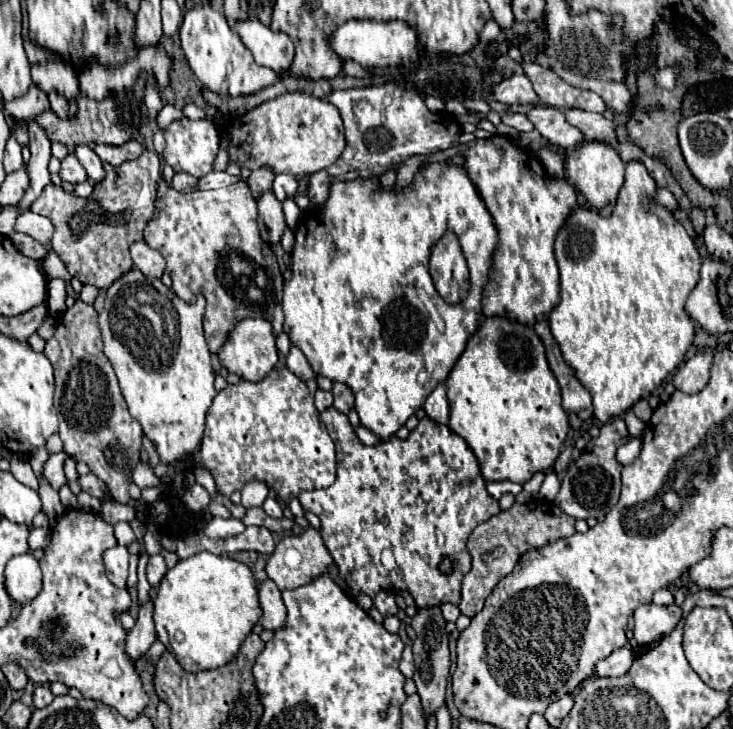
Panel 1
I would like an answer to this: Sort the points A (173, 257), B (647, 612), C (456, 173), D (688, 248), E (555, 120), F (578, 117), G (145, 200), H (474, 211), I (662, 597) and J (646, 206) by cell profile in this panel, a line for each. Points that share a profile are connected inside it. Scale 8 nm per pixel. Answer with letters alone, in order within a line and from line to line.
A
B
C H
D J
E
F
G
I

